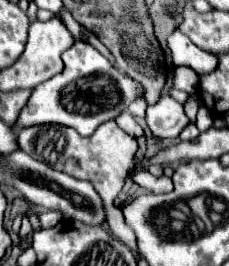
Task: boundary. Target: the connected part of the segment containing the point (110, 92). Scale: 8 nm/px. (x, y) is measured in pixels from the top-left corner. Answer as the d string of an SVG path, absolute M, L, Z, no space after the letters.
M76 42L64 52L64 70L52 76L48 82L34 88L28 104L22 108L16 128L28 128L38 124L62 124L76 128L82 136L92 134L102 122L122 114L128 104L142 96L142 86L118 72L94 46Z

